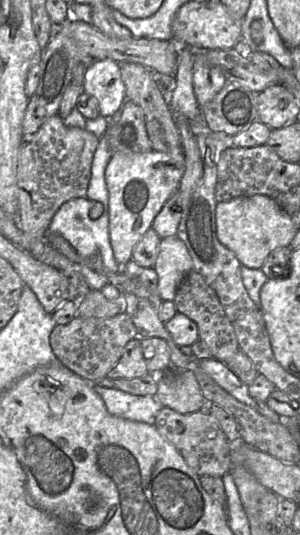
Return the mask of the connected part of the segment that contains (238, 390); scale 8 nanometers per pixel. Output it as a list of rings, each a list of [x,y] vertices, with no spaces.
[[[214,358],[199,361],[200,368],[209,375],[221,388],[238,401],[250,406],[259,414],[274,423],[282,423],[280,415],[271,410],[266,402],[256,400],[244,384],[223,362]]]

